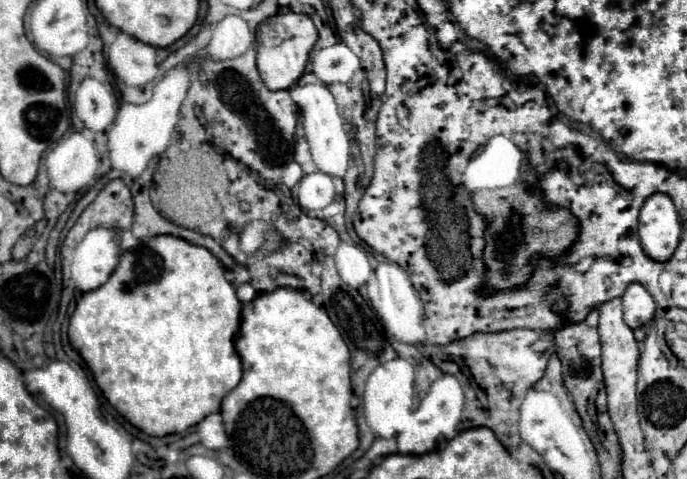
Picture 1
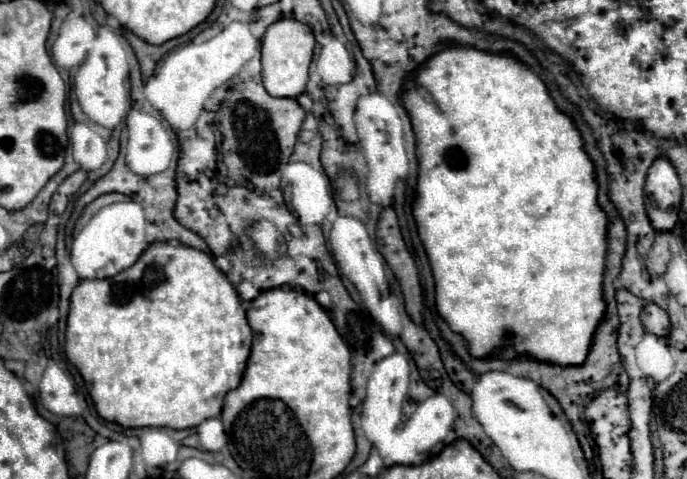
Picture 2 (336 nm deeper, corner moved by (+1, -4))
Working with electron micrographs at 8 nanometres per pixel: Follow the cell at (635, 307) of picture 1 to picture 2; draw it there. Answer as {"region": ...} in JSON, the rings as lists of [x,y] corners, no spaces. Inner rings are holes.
{"region":[[[652,302],[646,304],[640,318],[642,318],[642,324],[644,324],[646,332],[656,334],[656,336],[668,336],[668,332],[670,332],[670,318],[660,306],[656,306]]]}

